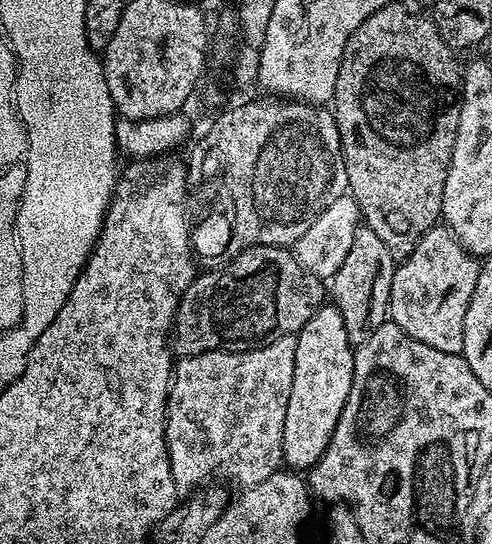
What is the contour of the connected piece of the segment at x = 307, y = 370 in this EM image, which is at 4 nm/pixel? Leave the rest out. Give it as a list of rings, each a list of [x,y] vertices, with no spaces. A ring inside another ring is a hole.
[[[331,303],[322,304],[296,334],[295,375],[291,395],[287,399],[287,415],[283,423],[281,455],[293,471],[308,471],[327,451],[327,443],[339,423],[343,403],[351,391],[354,346],[349,344],[339,311]]]

